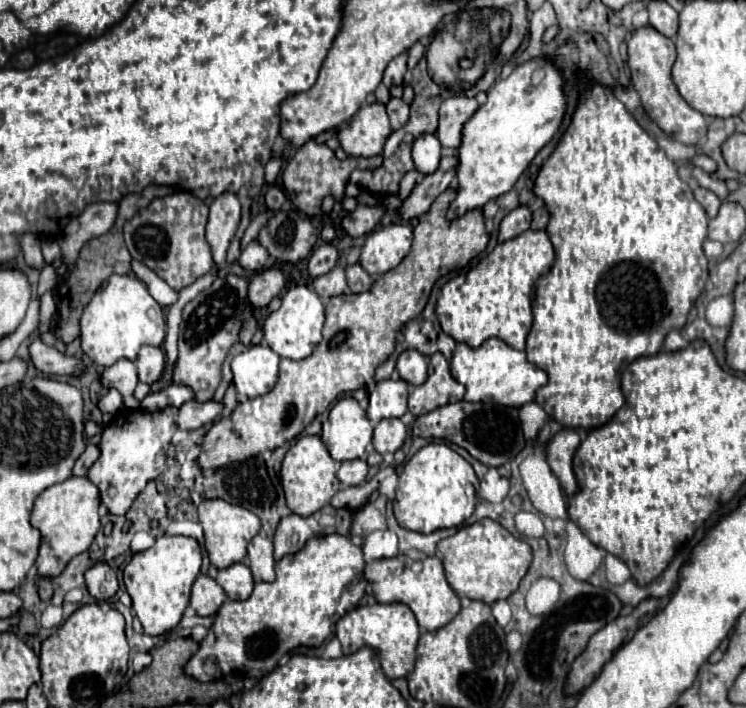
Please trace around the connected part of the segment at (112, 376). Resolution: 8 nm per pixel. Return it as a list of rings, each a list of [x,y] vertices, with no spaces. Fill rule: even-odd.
[[[117,360],[113,366],[105,368],[101,382],[105,388],[117,388],[125,400],[127,408],[139,408],[139,400],[133,396],[137,386],[137,366],[131,360]]]

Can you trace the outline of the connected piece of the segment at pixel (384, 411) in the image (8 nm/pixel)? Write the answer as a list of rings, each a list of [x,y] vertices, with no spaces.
[[[383,380],[377,382],[375,390],[369,396],[367,416],[373,426],[383,418],[399,418],[407,412],[409,384],[405,380]]]

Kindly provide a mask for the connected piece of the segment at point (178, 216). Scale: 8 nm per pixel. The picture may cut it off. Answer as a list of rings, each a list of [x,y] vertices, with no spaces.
[[[177,192],[163,198],[155,198],[145,210],[131,218],[125,228],[125,244],[129,254],[149,266],[159,278],[163,278],[173,290],[191,286],[197,278],[213,268],[211,246],[205,240],[207,206],[191,192]]]

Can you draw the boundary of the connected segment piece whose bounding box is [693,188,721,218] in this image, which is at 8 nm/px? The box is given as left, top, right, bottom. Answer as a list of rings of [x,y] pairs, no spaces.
[[[697,188],[697,190],[693,190],[693,194],[695,194],[695,200],[705,208],[705,212],[707,212],[709,218],[713,218],[713,216],[719,212],[721,200],[719,200],[711,190],[707,190],[707,188]]]

